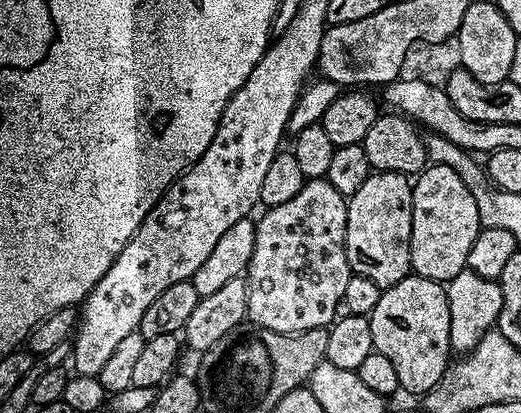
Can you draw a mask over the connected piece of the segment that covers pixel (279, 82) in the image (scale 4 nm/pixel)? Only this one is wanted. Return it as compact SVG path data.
M292 26L285 30L283 36L275 36L267 45L267 53L253 66L253 74L245 78L245 82L229 98L225 110L221 114L221 122L217 126L217 134L213 134L213 142L209 142L209 150L197 158L197 162L181 173L165 190L165 194L145 214L141 226L125 242L125 250L117 254L113 266L105 270L105 274L93 286L86 300L82 301L81 311L77 316L77 323L73 333L71 344L70 363L75 363L74 371L81 376L98 376L105 362L112 357L113 350L129 334L139 331L141 314L164 290L169 290L173 282L190 280L191 276L209 258L213 246L221 239L221 234L229 230L237 222L248 219L251 211L259 204L261 194L261 182L265 179L265 173L269 162L280 152L279 144L287 132L287 123L291 117L293 106L297 102L299 93L303 91L312 75L313 69L319 61L321 50L321 38L323 32L315 28L299 28Z

